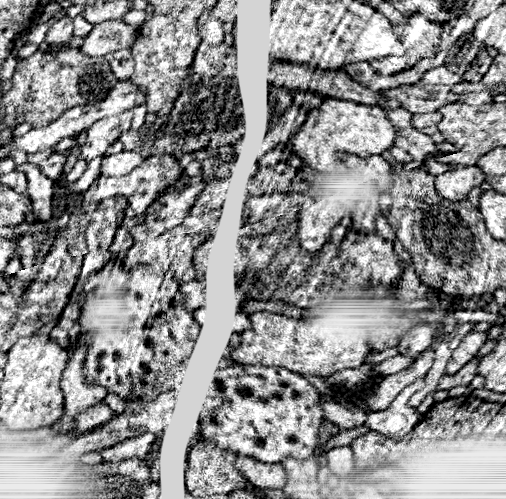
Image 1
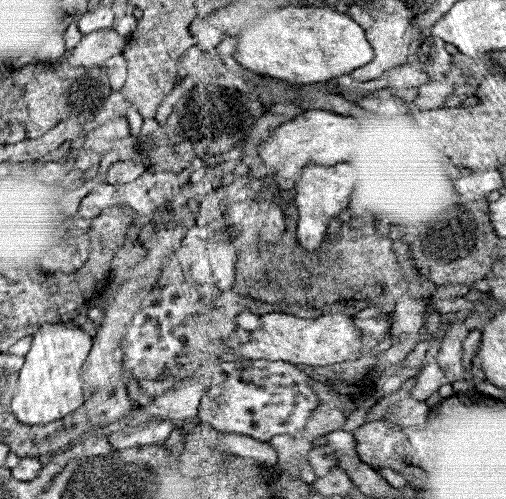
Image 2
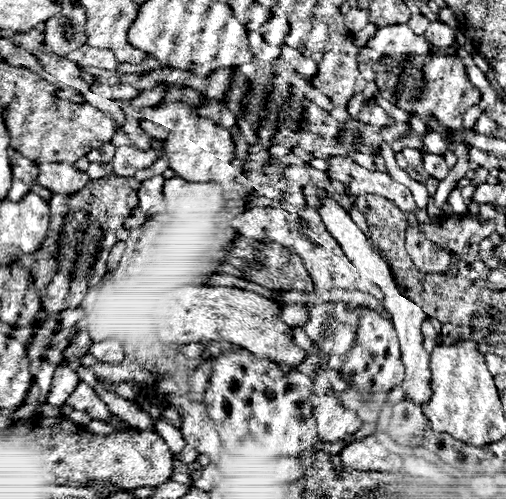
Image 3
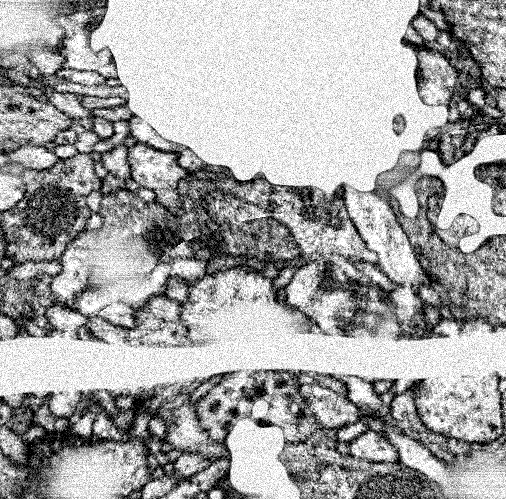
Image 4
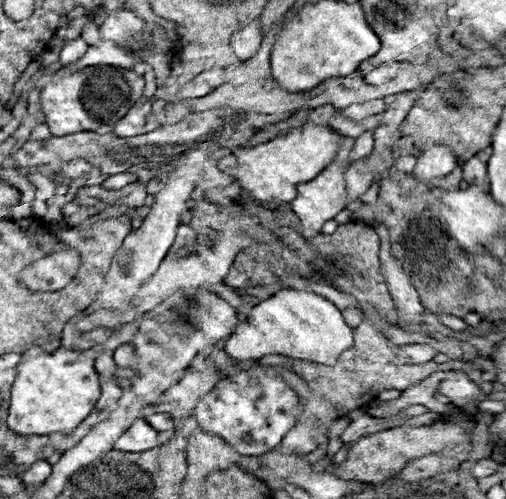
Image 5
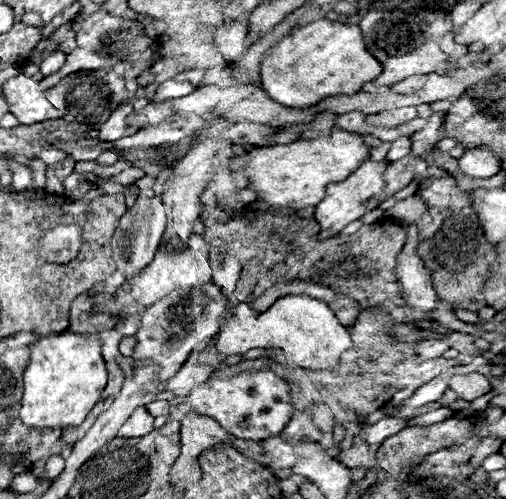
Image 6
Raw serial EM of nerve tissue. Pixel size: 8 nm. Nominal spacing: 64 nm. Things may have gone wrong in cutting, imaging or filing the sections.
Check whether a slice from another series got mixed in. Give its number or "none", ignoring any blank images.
none

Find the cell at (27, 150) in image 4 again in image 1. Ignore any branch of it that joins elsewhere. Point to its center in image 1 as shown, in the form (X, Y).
(454, 184)

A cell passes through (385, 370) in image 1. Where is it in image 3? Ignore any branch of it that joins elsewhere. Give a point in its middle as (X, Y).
(110, 350)

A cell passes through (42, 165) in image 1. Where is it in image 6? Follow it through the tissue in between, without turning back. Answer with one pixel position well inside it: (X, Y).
(49, 157)

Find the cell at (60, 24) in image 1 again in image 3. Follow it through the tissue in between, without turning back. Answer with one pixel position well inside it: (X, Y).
(439, 34)

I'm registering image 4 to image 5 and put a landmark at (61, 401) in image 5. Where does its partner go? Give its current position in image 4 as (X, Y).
(450, 409)

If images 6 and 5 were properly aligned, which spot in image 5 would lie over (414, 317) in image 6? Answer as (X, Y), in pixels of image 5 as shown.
(406, 320)

